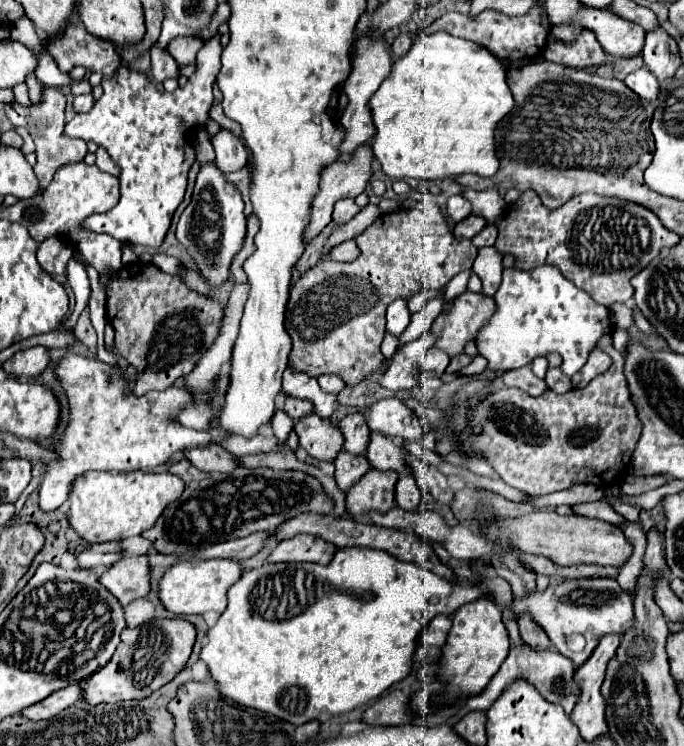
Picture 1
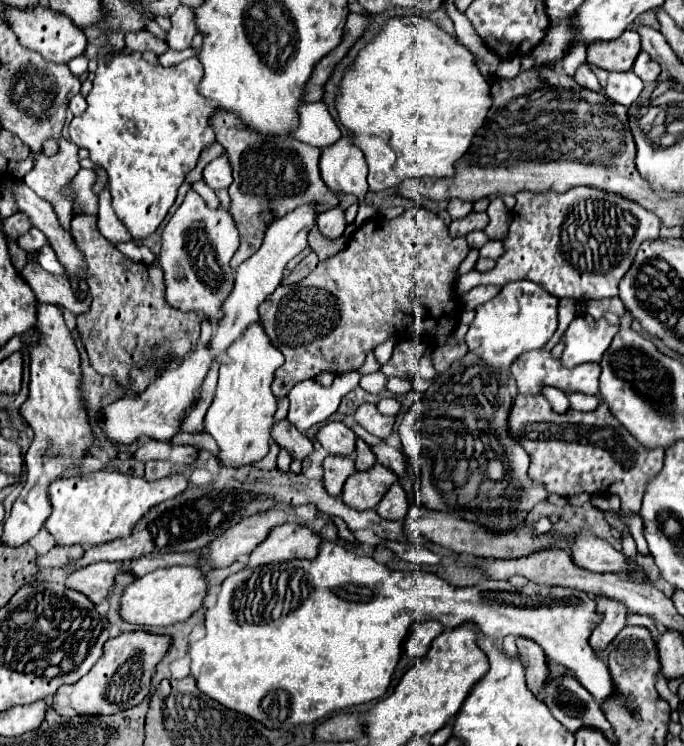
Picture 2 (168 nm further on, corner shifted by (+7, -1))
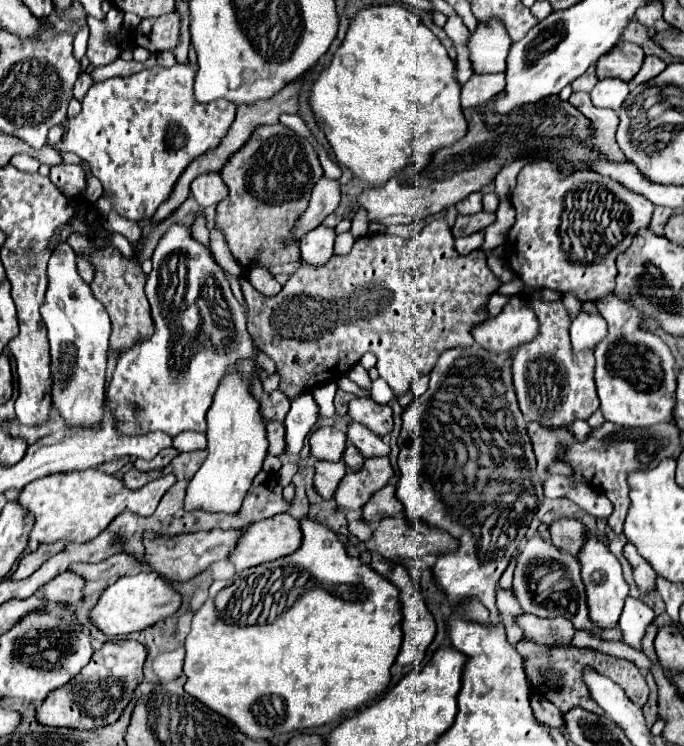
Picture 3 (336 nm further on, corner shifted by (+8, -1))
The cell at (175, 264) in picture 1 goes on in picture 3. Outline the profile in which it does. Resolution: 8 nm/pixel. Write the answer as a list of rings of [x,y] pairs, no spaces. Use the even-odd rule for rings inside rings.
[[[182,432],[174,436],[174,448],[180,452],[190,452],[190,450],[200,450],[206,448],[206,434],[204,432]]]

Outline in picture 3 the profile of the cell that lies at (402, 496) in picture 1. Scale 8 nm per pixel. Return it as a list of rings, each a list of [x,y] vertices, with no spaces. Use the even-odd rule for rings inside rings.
[[[388,484],[382,490],[378,490],[364,506],[362,506],[362,518],[370,524],[376,524],[378,520],[386,516],[398,516],[402,514],[402,502],[396,498],[396,486]]]

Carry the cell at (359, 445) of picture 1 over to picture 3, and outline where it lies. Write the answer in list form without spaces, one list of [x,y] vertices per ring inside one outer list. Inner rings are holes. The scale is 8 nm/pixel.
[[[334,426],[318,428],[310,436],[310,448],[318,460],[338,462],[342,460],[342,452],[346,448],[346,434],[342,430],[336,430]]]

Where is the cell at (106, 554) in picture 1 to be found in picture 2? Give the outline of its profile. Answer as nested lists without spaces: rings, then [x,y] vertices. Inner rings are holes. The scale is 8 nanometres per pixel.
[[[53,546],[45,556],[37,558],[39,568],[63,568],[63,564],[71,564],[85,550],[81,546]]]

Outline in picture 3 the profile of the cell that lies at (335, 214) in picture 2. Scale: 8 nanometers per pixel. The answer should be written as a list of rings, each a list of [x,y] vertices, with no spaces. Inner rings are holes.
[[[324,224],[306,232],[306,236],[300,240],[302,262],[314,264],[314,266],[328,262],[330,256],[334,254],[334,240],[336,240],[336,230]]]

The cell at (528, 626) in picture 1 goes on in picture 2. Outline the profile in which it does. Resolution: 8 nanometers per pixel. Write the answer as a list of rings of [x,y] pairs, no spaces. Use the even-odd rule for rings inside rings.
[[[517,638],[517,648],[519,648],[519,660],[523,662],[523,668],[527,674],[527,688],[533,692],[533,696],[543,700],[541,690],[549,678],[545,654],[533,640],[529,642],[523,638]]]

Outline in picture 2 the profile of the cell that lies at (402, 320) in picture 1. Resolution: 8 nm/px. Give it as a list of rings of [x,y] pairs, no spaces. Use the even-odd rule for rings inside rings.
[[[387,340],[387,342],[383,342],[381,346],[375,346],[375,348],[373,348],[375,360],[377,360],[381,366],[387,364],[389,358],[391,358],[391,354],[393,354],[393,348],[395,348],[395,340]]]

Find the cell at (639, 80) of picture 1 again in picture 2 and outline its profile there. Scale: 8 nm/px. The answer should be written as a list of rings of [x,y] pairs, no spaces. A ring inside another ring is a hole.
[[[633,70],[631,72],[613,72],[613,74],[609,74],[607,86],[605,86],[605,96],[613,104],[631,106],[639,98],[641,90],[643,90],[643,80],[639,80],[639,76],[635,76]]]

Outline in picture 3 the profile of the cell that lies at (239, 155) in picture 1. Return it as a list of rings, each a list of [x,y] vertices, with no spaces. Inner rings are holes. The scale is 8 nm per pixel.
[[[206,172],[206,176],[198,176],[192,184],[192,196],[202,208],[208,208],[210,204],[218,204],[228,196],[226,182],[218,172]]]

